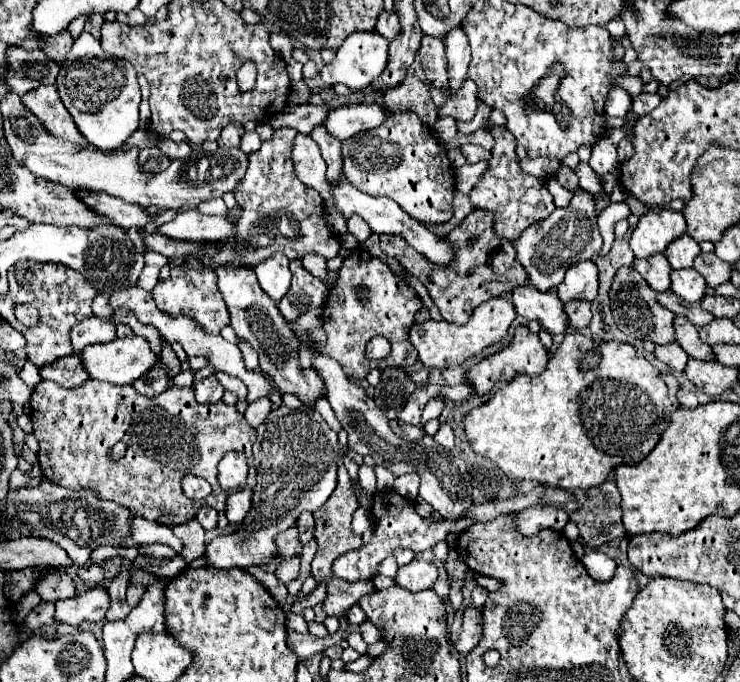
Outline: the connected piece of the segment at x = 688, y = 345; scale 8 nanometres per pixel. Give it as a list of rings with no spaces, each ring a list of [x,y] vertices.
[[[678,315],[674,319],[674,329],[676,329],[676,341],[692,359],[700,359],[700,361],[714,361],[716,359],[712,347],[700,341],[698,329],[686,317]]]

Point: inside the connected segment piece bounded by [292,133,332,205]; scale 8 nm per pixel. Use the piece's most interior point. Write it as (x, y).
(310, 167)

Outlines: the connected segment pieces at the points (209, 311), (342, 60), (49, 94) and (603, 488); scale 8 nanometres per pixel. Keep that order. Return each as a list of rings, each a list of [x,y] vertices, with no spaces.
[[[172,269],[170,279],[166,279],[164,283],[156,285],[152,295],[156,295],[156,305],[166,311],[176,315],[188,315],[192,319],[196,319],[208,333],[220,333],[222,327],[228,325],[228,309],[226,303],[222,299],[222,293],[216,287],[216,273],[212,269]]]
[[[354,31],[352,35],[346,37],[340,51],[336,51],[336,59],[324,65],[320,77],[328,87],[334,83],[344,83],[350,89],[362,91],[382,75],[386,63],[388,63],[388,39],[384,39],[384,35],[380,35],[378,31]]]
[[[42,85],[38,89],[28,91],[22,97],[24,107],[32,111],[46,127],[48,133],[56,135],[58,139],[72,141],[78,147],[92,147],[92,143],[84,141],[84,135],[80,135],[80,129],[76,127],[74,119],[68,115],[66,107],[60,103],[60,95],[56,85]]]
[[[612,479],[604,481],[600,487],[588,489],[584,505],[574,511],[570,519],[578,523],[580,539],[590,549],[598,549],[612,539],[628,537],[622,525],[620,493]]]

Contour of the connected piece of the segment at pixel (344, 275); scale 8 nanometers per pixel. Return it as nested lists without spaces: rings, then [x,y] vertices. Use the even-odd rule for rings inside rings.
[[[356,247],[352,249],[350,257],[344,259],[338,283],[328,293],[326,309],[322,313],[322,327],[328,335],[328,341],[324,347],[320,347],[320,351],[334,357],[350,379],[364,379],[368,371],[376,367],[412,367],[418,355],[408,339],[408,331],[422,307],[424,303],[418,293],[408,283],[398,279],[382,259],[370,255],[366,249]],[[356,287],[366,287],[366,295],[358,297]],[[376,335],[388,339],[392,345],[386,359],[366,357],[366,345]]]

